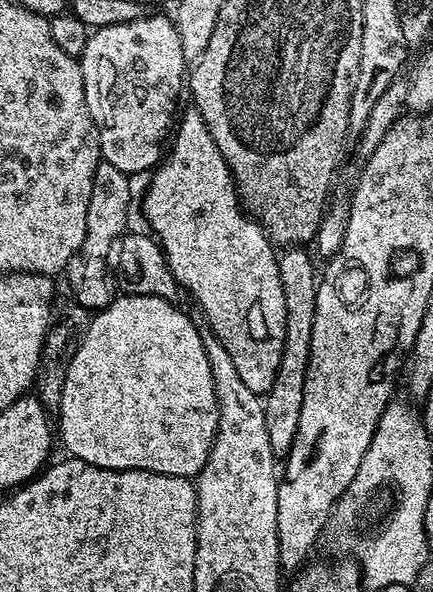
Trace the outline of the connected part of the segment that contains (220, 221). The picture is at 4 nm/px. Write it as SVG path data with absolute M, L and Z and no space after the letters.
M187 108L187 112L183 111L177 121L172 143L164 159L149 177L151 180L146 188L146 197L142 200L142 212L150 223L149 231L166 253L170 272L185 291L186 288L190 291L191 298L206 315L206 320L210 323L209 331L221 342L224 350L228 350L228 358L232 358L232 366L236 366L240 382L244 382L248 390L265 397L272 390L272 382L280 366L280 354L284 350L286 311L284 286L280 286L279 253L261 224L242 207L234 176L216 142L212 142L212 134L208 132L204 118L197 108Z

